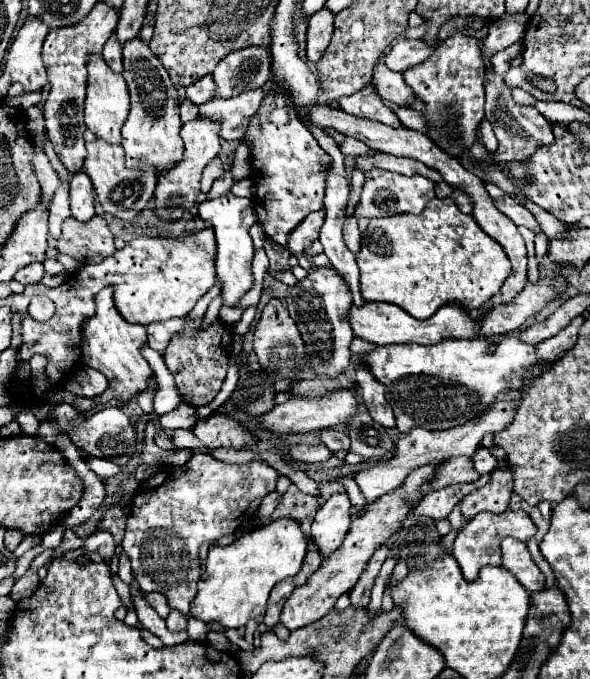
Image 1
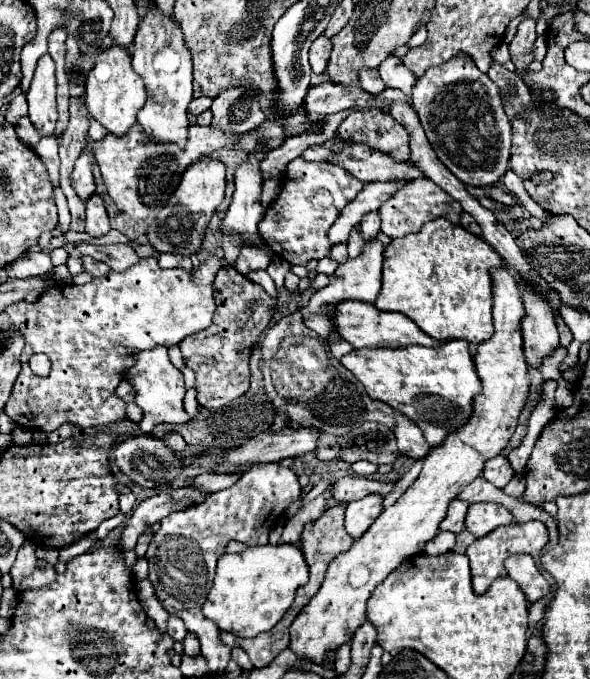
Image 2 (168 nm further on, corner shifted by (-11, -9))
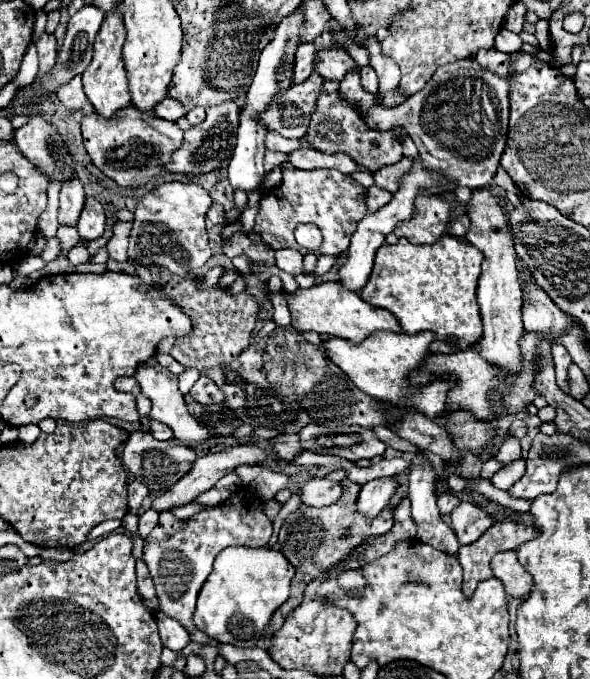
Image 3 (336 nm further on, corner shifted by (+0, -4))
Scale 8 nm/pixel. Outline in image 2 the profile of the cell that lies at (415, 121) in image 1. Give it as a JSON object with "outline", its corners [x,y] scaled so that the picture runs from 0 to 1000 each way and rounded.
{"outline":[[[546,119],[542,125],[522,134],[515,161],[519,161],[522,178],[539,178],[539,172],[553,172],[583,161],[627,158],[631,149],[634,149],[634,140],[617,137],[610,128],[583,131],[583,125],[569,125],[566,119]]]}

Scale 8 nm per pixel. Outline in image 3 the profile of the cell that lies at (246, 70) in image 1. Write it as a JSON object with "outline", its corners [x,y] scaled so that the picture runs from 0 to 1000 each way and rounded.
{"outline":[[[395,147],[351,159],[351,174],[341,183],[314,191],[314,209],[300,224],[293,224],[293,236],[286,239],[283,250],[303,253],[303,256],[347,256],[361,247],[378,244],[395,227],[402,183],[405,183],[405,156],[395,153]]]}

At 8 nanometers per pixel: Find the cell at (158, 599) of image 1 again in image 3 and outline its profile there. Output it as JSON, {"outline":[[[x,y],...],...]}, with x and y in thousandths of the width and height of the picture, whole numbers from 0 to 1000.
{"outline":[[[266,904],[266,919],[269,919],[269,934],[273,934],[276,951],[290,954],[293,960],[307,960],[314,954],[314,948],[324,943],[320,931],[314,931],[314,925],[307,925],[307,919],[300,919],[300,913],[293,913],[286,907]]]}

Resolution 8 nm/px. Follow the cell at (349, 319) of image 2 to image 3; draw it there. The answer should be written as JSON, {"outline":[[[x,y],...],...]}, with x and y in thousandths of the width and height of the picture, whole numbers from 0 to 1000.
{"outline":[[[547,415],[541,421],[527,421],[520,427],[503,427],[500,433],[486,436],[486,448],[497,465],[497,483],[507,489],[531,486],[531,489],[554,489],[571,498],[585,498],[595,504],[615,504],[625,492],[639,486],[680,489],[676,471],[649,454],[619,448],[605,430],[592,430],[588,424],[571,424],[564,415]]]}

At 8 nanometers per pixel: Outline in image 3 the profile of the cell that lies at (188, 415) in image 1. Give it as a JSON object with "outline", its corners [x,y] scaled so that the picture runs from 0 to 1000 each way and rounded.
{"outline":[[[327,542],[314,545],[314,548],[303,554],[303,574],[307,574],[307,580],[310,580],[310,583],[314,583],[314,580],[320,580],[324,568],[334,563],[334,557],[337,557],[337,548],[334,548],[334,545],[327,545]]]}

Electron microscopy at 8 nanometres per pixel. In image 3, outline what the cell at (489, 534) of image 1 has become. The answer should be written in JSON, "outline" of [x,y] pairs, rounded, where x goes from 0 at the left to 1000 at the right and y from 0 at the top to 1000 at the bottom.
{"outline":[[[842,766],[812,795],[778,807],[778,828],[785,834],[785,875],[798,878],[815,854],[832,848],[832,822],[842,813],[876,810],[886,798],[914,789],[907,775],[890,775],[869,766]]]}

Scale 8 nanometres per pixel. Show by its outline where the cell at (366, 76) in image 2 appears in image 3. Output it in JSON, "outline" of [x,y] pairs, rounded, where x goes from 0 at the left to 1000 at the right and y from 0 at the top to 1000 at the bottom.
{"outline":[[[558,68],[541,74],[541,88],[534,94],[534,103],[554,118],[578,121],[588,109],[605,106],[608,97],[588,77],[581,77],[571,68]]]}

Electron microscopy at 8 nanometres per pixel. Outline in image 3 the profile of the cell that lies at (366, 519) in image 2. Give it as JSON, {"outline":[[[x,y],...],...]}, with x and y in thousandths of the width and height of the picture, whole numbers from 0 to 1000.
{"outline":[[[639,704],[612,716],[612,725],[602,739],[605,757],[619,763],[636,763],[656,742],[669,722],[673,710],[666,704]]]}

